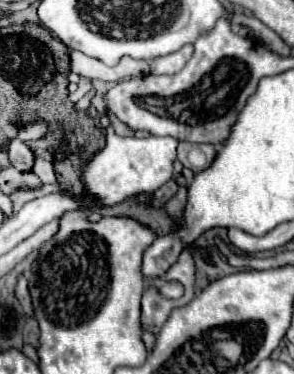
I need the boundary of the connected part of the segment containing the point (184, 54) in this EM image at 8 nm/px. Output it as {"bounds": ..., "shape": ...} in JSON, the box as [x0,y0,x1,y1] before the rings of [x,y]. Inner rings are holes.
{"bounds":[151,45,193,75],"shape":[[[185,45],[175,53],[157,57],[157,59],[151,61],[151,73],[153,75],[177,73],[177,71],[181,71],[181,67],[185,67],[185,63],[191,59],[191,55],[193,55],[193,45]]]}

